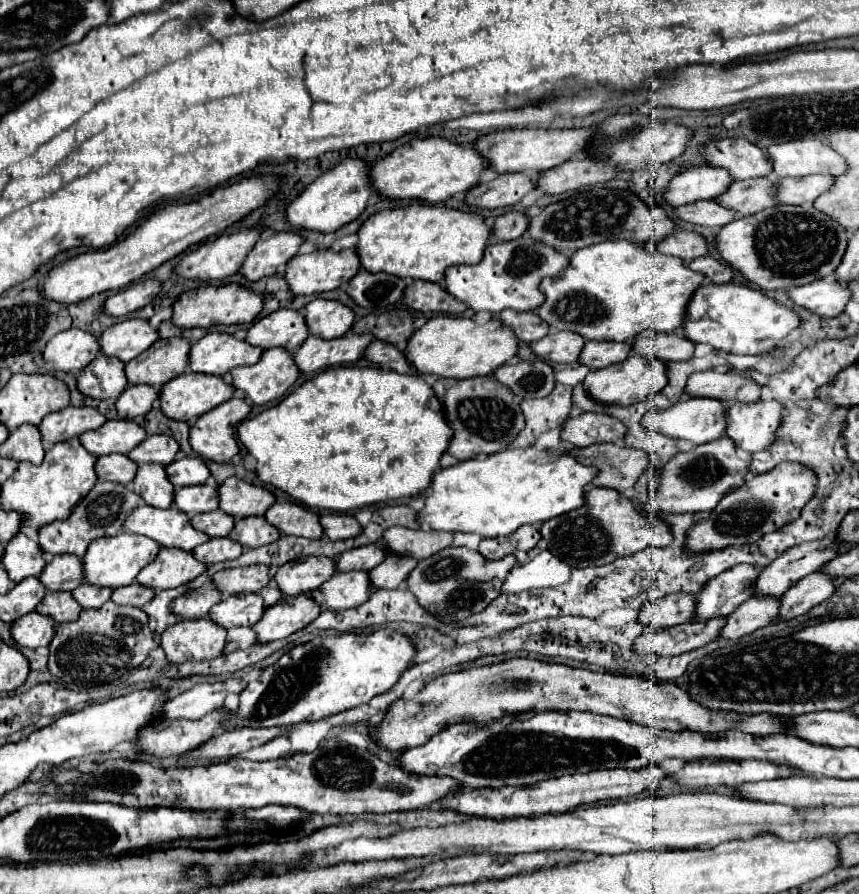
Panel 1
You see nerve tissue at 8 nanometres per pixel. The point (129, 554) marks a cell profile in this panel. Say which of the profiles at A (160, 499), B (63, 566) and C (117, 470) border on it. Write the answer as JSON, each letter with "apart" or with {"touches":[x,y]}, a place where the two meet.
{"A":"apart","B":{"touches":[82,569]},"C":"apart"}

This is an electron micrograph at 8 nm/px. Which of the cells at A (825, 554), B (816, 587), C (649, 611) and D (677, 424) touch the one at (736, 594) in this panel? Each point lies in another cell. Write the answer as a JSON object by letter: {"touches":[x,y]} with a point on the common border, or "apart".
{"A":{"touches":[754,581]},"B":"apart","C":{"touches":[693,608]},"D":"apart"}

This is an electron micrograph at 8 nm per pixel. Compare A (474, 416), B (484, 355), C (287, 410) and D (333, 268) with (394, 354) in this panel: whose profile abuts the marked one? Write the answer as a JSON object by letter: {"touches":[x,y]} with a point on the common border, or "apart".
{"A":"apart","B":{"touches":[407,360]},"C":{"touches":[392,371]},"D":"apart"}

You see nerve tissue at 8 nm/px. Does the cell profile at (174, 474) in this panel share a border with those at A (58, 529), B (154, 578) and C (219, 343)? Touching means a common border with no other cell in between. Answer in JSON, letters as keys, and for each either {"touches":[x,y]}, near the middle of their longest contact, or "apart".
{"A":"apart","B":"apart","C":"apart"}

